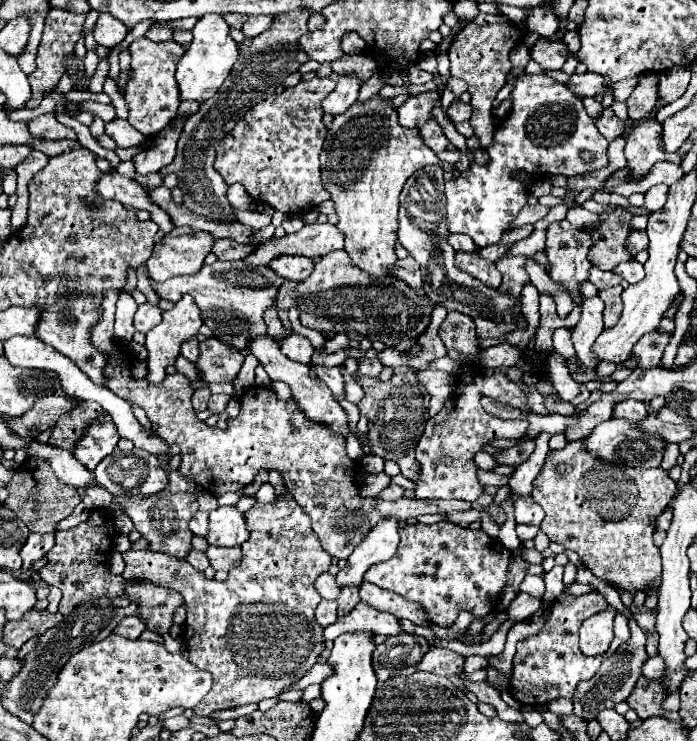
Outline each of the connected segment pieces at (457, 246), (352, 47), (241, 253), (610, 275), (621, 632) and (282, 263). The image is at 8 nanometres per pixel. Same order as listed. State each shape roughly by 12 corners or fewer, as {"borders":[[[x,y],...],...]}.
{"borders":[[[448,234],[448,242],[456,252],[474,252],[472,238]],[[355,32],[343,36],[346,54],[366,49],[366,42]],[[222,238],[214,242],[212,254],[220,260],[244,260],[256,246],[244,246]],[[592,266],[588,282],[598,290],[622,284],[614,272]],[[624,614],[614,618],[614,642],[608,652],[616,652],[628,638],[628,620]],[[280,254],[268,266],[288,280],[306,280],[310,258]]]}

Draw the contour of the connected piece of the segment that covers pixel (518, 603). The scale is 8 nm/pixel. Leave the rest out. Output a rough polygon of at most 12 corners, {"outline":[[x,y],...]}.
{"outline":[[518,594],[508,606],[514,620],[530,618],[542,606],[540,598]]}

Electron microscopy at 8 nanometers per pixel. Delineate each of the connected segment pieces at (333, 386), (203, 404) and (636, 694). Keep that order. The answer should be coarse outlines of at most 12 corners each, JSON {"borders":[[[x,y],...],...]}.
{"borders":[[[308,366],[336,396],[344,400],[344,380],[340,368]],[[196,390],[192,406],[196,412],[208,408],[210,390]],[[640,674],[626,704],[642,718],[666,716],[660,680]]]}

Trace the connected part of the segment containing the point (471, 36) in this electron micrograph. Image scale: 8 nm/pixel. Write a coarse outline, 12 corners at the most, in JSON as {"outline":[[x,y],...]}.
{"outline":[[468,22],[450,44],[450,74],[468,82],[470,124],[492,144],[494,98],[524,32]]}

